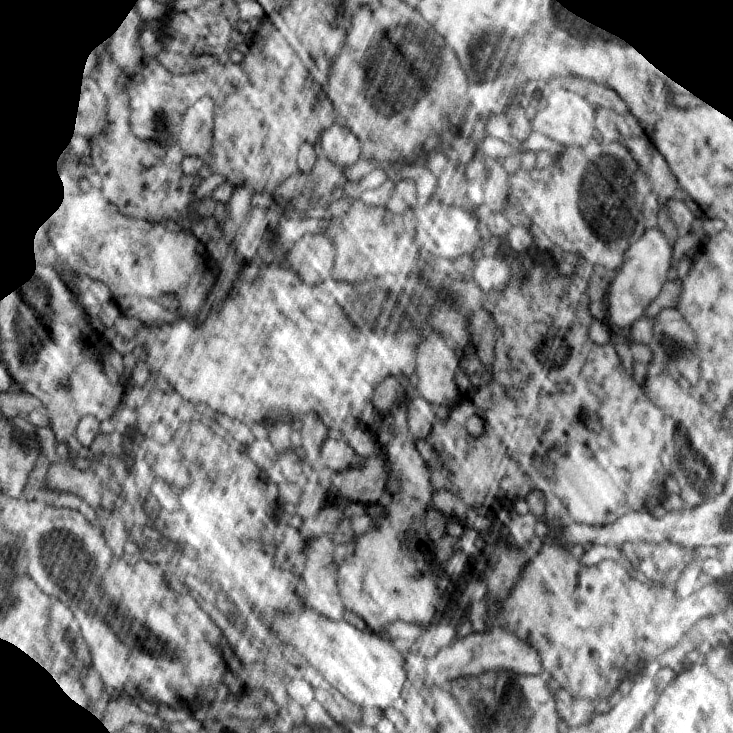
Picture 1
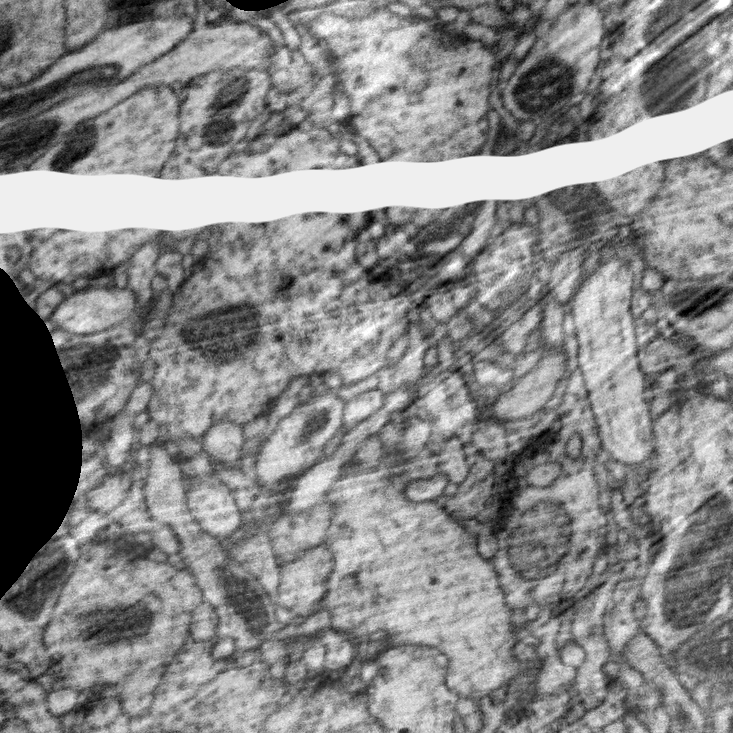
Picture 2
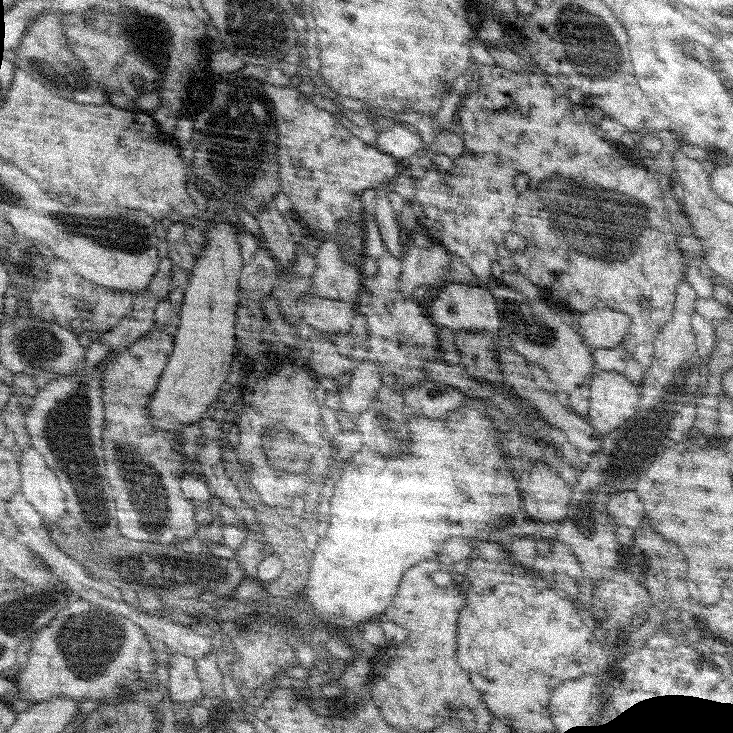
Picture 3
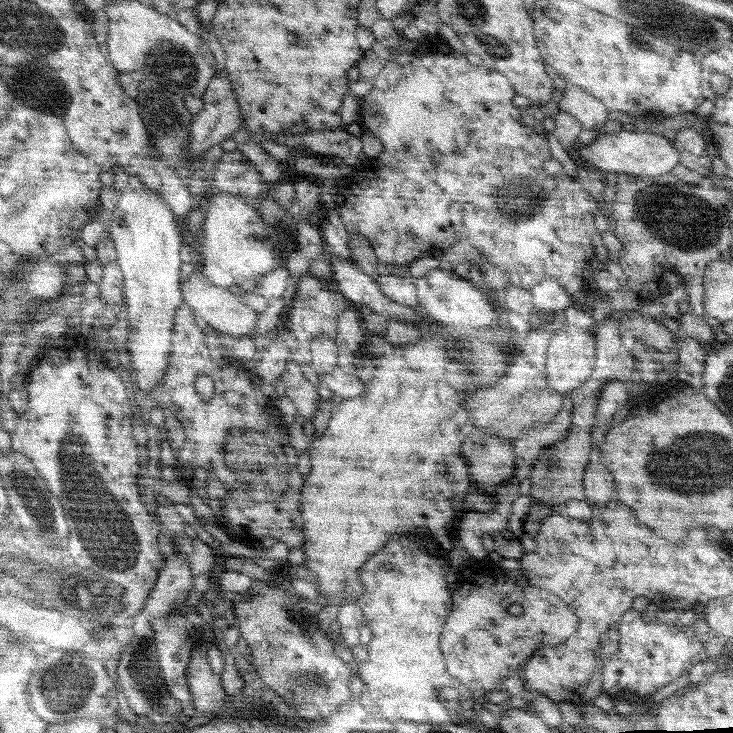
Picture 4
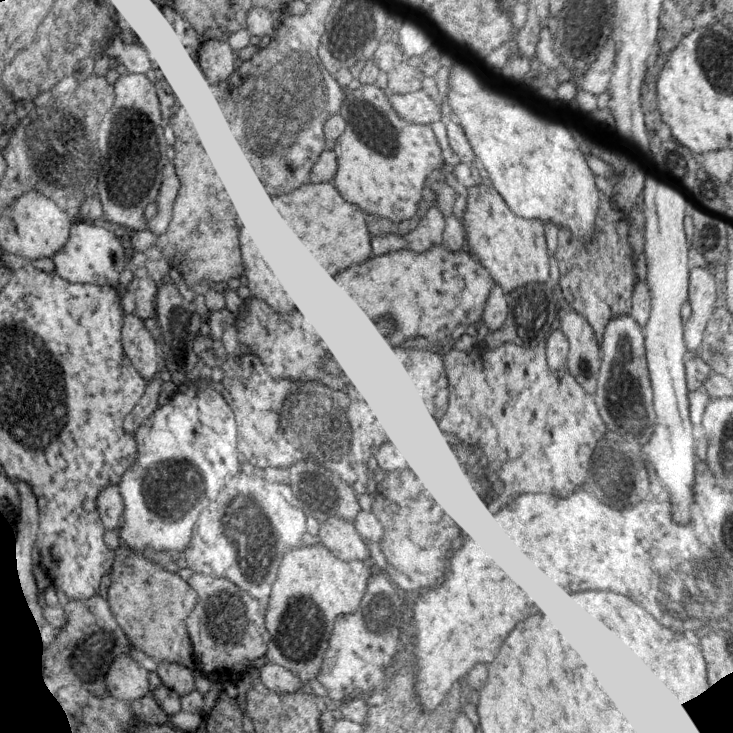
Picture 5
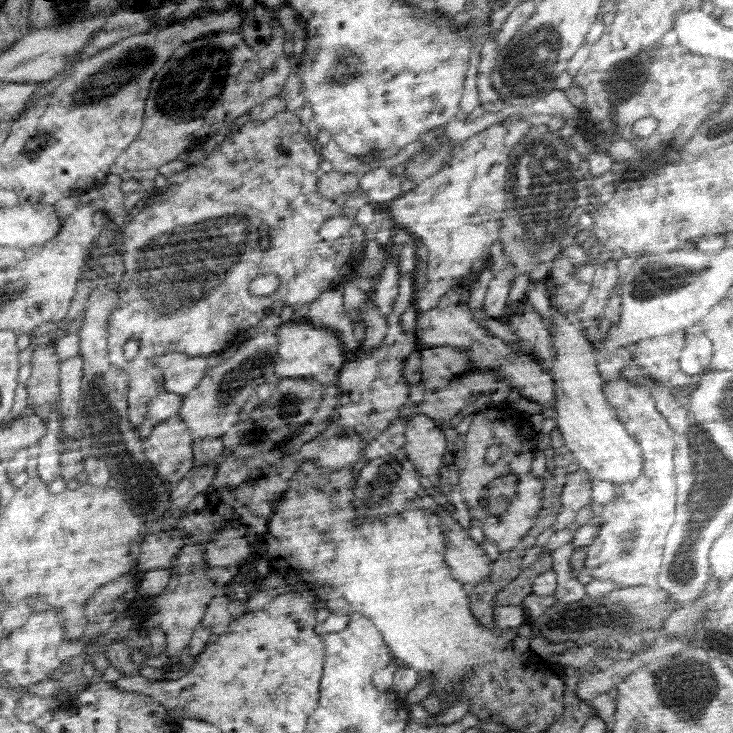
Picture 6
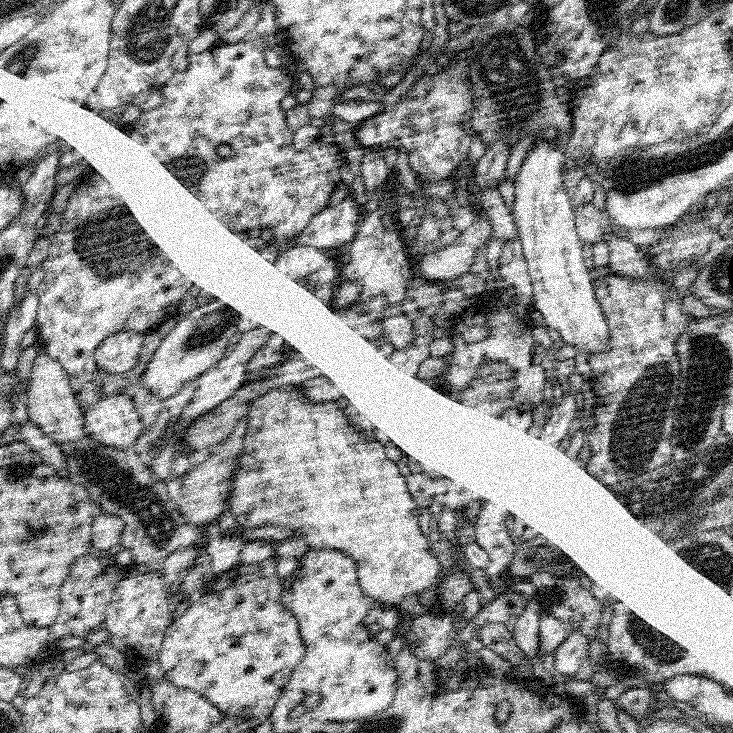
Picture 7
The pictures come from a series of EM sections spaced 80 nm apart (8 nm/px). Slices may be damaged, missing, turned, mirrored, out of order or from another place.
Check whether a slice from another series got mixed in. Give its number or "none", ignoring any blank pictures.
5

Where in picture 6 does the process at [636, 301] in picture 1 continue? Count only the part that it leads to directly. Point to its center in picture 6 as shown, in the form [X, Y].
[26, 226]

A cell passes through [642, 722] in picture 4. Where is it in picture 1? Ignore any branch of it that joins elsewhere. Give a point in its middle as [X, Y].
[125, 52]

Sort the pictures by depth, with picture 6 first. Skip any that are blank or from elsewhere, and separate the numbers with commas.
6, 3, 7, 2, 4, 1

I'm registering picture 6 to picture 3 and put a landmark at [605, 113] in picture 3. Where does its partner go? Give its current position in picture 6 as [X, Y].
[176, 156]

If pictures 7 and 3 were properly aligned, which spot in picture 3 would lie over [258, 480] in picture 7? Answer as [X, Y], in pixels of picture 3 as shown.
[492, 484]

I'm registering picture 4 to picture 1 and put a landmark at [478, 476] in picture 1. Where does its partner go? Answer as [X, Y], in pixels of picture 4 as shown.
[369, 211]

